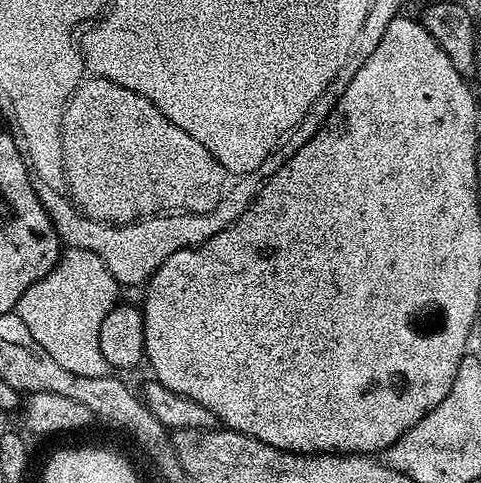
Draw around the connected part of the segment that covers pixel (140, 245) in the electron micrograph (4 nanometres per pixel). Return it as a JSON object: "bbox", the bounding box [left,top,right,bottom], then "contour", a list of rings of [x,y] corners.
{"bbox":[49,200,250,288],"contour":[[[227,200],[219,206],[216,214],[207,217],[169,218],[166,221],[158,221],[155,218],[149,222],[143,221],[142,224],[135,222],[128,230],[112,230],[108,229],[108,226],[98,225],[96,221],[85,220],[75,214],[67,203],[63,203],[61,208],[57,208],[55,202],[49,202],[49,206],[53,208],[50,212],[57,212],[53,214],[51,223],[59,233],[60,243],[72,250],[84,250],[93,252],[93,256],[101,256],[120,287],[127,288],[142,287],[157,272],[157,268],[161,268],[161,264],[165,264],[169,256],[173,256],[173,252],[181,252],[190,246],[200,246],[202,242],[236,222],[245,212],[245,208],[249,208],[250,203],[245,200]]]}

